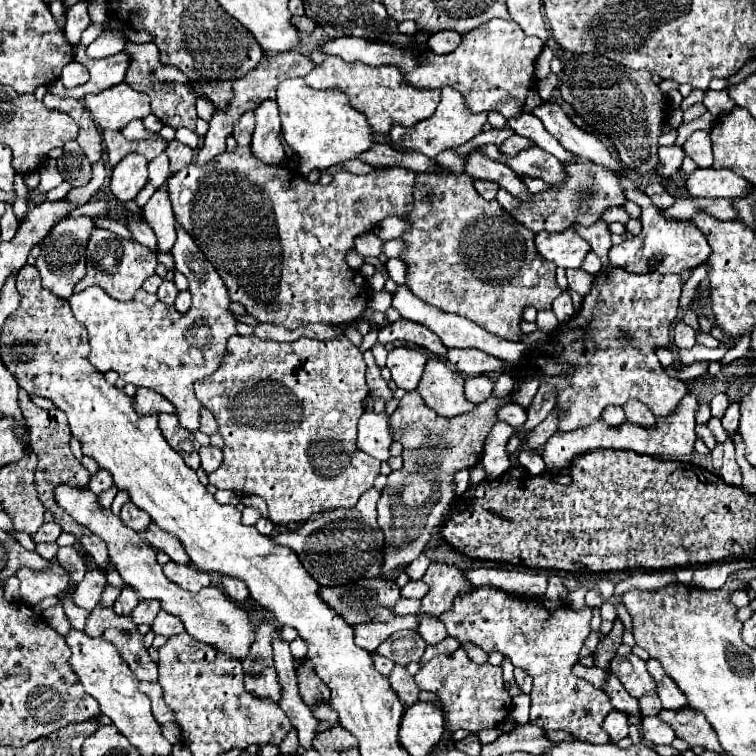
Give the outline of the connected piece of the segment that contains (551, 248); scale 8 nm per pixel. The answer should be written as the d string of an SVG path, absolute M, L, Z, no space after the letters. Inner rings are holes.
M573 229L561 233L541 231L535 235L535 245L547 261L553 261L557 267L563 269L581 267L585 255L589 253L587 241L583 241Z

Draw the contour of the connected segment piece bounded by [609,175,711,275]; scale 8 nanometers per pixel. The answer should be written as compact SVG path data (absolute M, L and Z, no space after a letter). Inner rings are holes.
M617 175L617 179L623 187L627 199L641 205L643 229L635 239L623 241L623 243L611 247L609 261L613 265L617 265L629 273L657 271L661 275L667 275L667 273L683 273L683 271L695 269L709 259L711 247L709 247L707 239L703 237L703 233L699 233L699 229L693 223L691 225L679 225L677 221L663 221L663 217L659 217L659 209L655 209L655 205L651 205L651 199L635 183L631 183L631 179L627 179L623 175Z

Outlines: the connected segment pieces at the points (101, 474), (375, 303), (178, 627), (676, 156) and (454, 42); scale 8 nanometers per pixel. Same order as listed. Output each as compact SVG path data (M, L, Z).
M99 469L99 471L91 477L91 481L89 481L89 489L91 489L95 495L107 491L111 485L113 485L111 473L107 473L107 471L103 471L103 469Z
M375 291L375 293L371 295L371 301L369 301L369 307L371 307L371 309L385 313L389 305L391 305L391 295L389 295L389 293L385 293L385 291Z
M161 611L161 613L155 617L151 629L153 629L157 635L165 635L165 637L179 635L179 633L185 631L183 621L179 621L179 617L175 617L175 615L169 615L167 611Z
M659 147L659 165L657 165L657 177L673 177L675 171L679 171L681 161L683 161L685 153L681 147Z
M439 31L439 33L435 33L435 35L429 37L427 45L429 45L429 49L433 53L445 55L445 53L451 53L453 49L457 49L459 41L461 41L459 33L455 33L455 31Z

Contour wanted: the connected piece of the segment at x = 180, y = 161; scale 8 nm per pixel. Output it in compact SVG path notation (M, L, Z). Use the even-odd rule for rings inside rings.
M171 141L169 149L165 149L165 153L171 161L171 173L185 169L193 161L193 149L189 149L187 145L183 145L179 141Z

